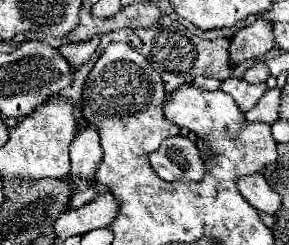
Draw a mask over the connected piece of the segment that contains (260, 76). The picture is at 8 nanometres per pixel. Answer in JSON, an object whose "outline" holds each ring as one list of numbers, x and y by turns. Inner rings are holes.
{"outline":[[258,62,258,64,254,64,252,68,248,68,248,70,246,70,244,80,246,80,248,84,260,84,260,82,266,82,266,78,268,78,268,76,270,76,268,66,266,66,264,62]]}

